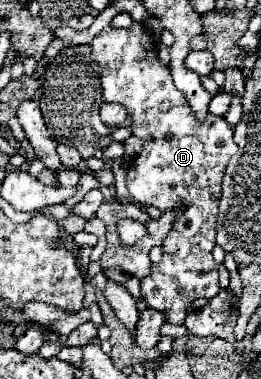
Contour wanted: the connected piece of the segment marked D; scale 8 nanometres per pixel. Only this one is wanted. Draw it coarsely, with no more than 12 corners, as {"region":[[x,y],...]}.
{"region":[[143,23],[93,41],[103,99],[145,139],[133,199],[183,203],[147,305],[183,323],[219,291],[215,221],[237,153],[195,117]]}

